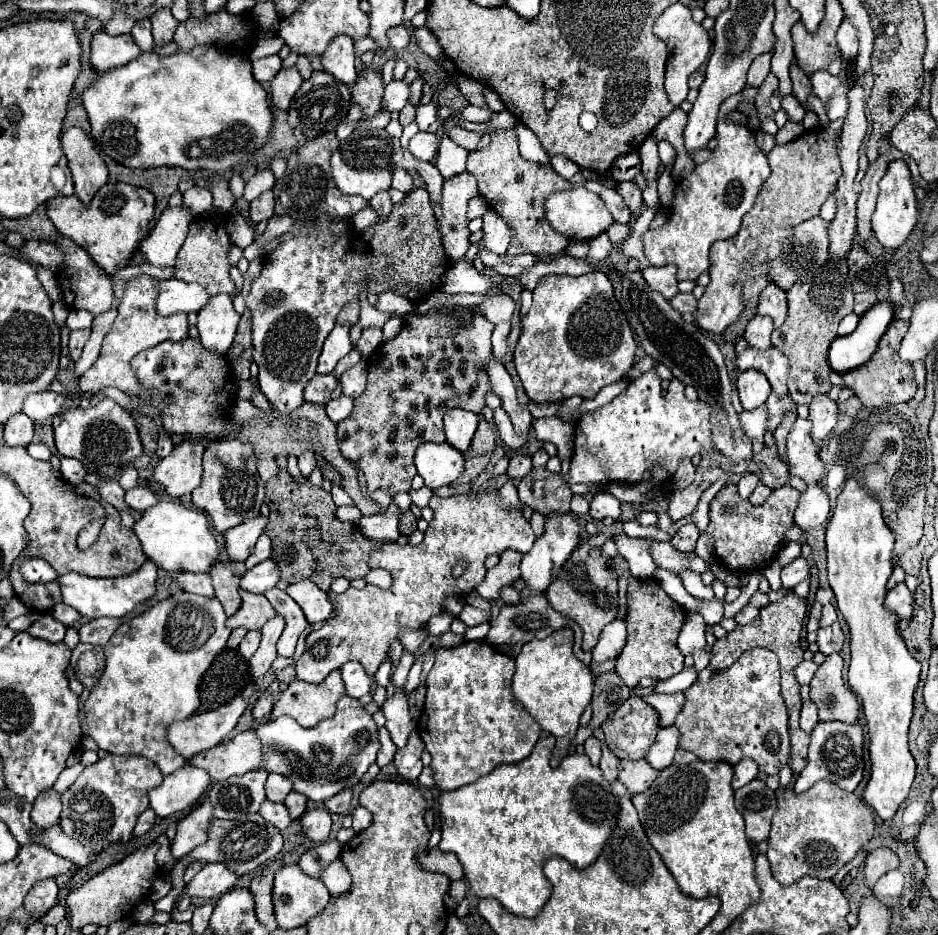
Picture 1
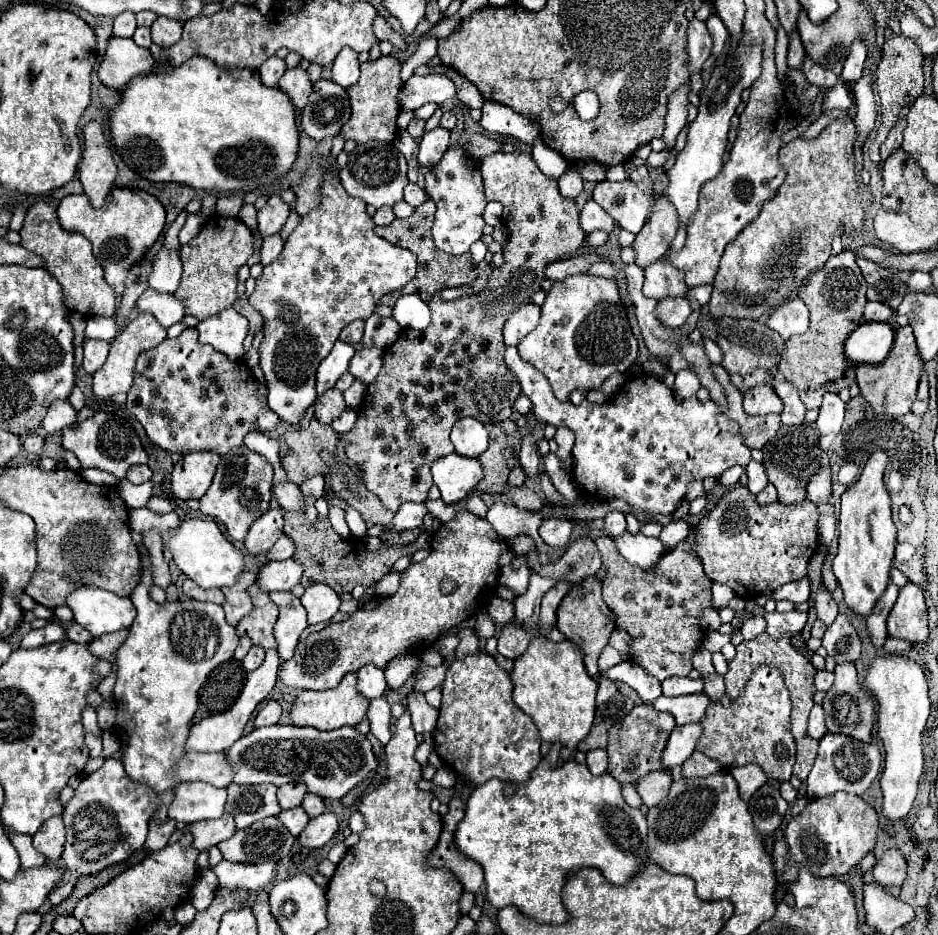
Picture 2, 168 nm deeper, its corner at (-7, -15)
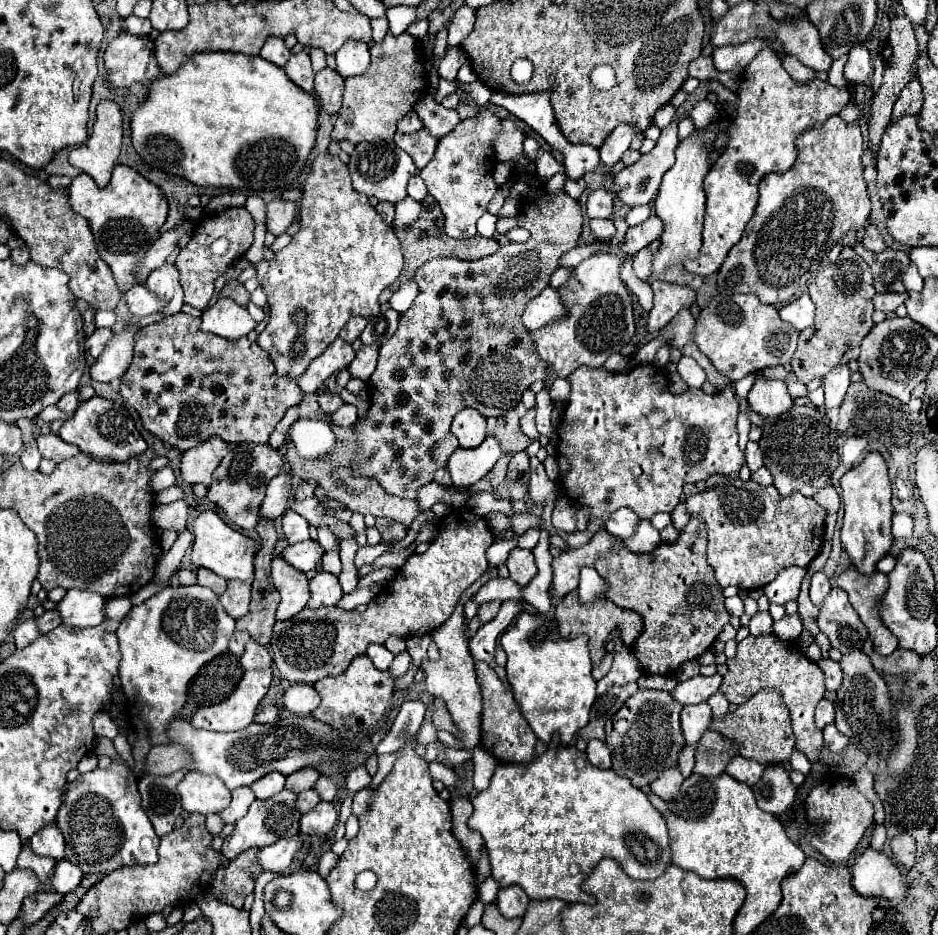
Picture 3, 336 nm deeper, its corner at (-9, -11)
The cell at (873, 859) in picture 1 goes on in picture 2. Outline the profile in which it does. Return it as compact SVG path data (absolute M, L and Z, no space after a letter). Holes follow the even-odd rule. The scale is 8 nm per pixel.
M888 849L874 865L874 879L884 887L900 887L906 879L906 859L900 849Z

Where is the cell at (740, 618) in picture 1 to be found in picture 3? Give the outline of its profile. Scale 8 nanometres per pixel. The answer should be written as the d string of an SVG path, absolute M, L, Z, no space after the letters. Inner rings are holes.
M758 611L752 619L750 619L750 635L758 637L758 635L764 635L764 633L772 633L772 617L768 611Z

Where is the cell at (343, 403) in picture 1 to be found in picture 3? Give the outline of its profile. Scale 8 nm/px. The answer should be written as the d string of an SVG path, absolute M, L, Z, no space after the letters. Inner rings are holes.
M342 405L334 415L332 415L332 423L338 427L352 427L358 421L358 411L354 405Z

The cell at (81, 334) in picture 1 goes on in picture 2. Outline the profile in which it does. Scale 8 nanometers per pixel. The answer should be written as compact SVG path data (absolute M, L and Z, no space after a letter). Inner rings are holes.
M102 339L84 341L84 363L82 363L82 367L86 369L86 373L94 373L104 365L106 355L108 355L108 347L110 347L110 343L102 341Z

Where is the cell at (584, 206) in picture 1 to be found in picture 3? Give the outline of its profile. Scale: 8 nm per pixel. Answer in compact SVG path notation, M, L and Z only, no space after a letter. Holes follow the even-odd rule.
M606 189L590 191L586 201L586 213L590 219L608 219L612 215L612 195Z

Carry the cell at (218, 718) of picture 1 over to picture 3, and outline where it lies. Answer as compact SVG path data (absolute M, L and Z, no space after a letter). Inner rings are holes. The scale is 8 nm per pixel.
M272 669L246 671L232 695L218 703L206 705L192 717L194 729L208 731L240 731L252 723L258 703L264 699L272 681Z

